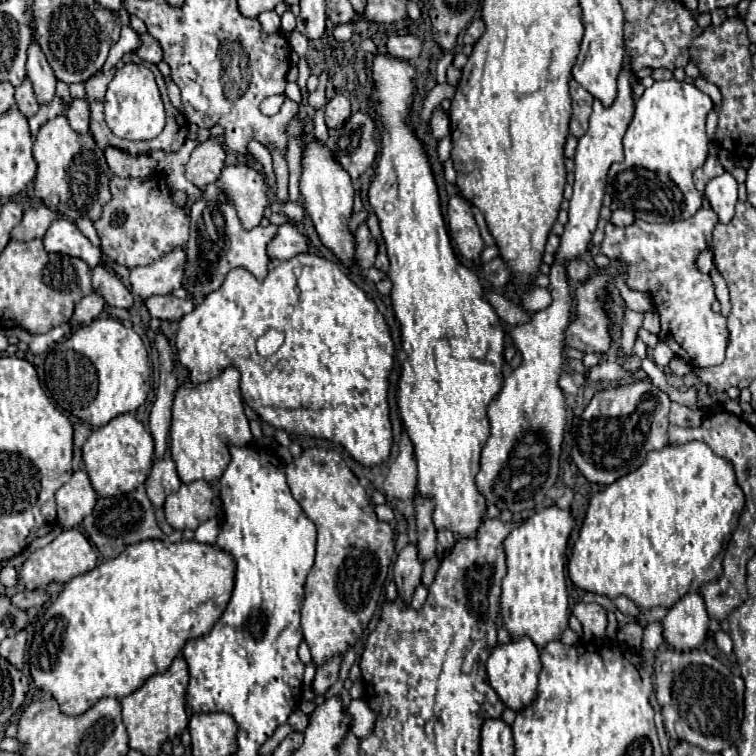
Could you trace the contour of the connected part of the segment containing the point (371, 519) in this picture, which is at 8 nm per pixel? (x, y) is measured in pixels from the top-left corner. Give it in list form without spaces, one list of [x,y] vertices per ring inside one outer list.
[[[310,447],[304,449],[296,459],[284,467],[288,487],[294,499],[300,503],[308,519],[318,529],[318,543],[316,543],[316,563],[306,579],[304,589],[304,603],[302,603],[302,631],[304,641],[310,647],[312,661],[316,665],[324,663],[332,655],[344,653],[350,645],[354,645],[364,629],[368,627],[376,603],[382,595],[382,585],[388,575],[388,567],[394,555],[394,531],[388,523],[378,521],[374,507],[370,505],[370,497],[366,489],[360,485],[356,475],[350,471],[342,455],[330,447]]]

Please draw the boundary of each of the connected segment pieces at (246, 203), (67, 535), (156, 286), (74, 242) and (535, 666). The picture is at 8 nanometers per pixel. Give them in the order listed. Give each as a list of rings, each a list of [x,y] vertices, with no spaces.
[[[226,165],[220,175],[222,189],[238,209],[244,229],[260,225],[262,213],[268,207],[268,183],[256,167]]]
[[[64,529],[52,543],[48,543],[42,549],[36,549],[28,557],[28,561],[18,569],[18,575],[24,581],[26,589],[36,589],[36,587],[44,587],[52,581],[66,583],[76,575],[88,573],[96,567],[96,561],[98,561],[98,557],[96,557],[96,551],[90,545],[90,541],[78,529]]]
[[[176,247],[174,251],[162,255],[162,259],[130,269],[130,285],[136,295],[148,299],[152,295],[168,295],[182,287],[186,271],[186,249]]]
[[[64,217],[56,219],[46,231],[44,249],[48,253],[64,253],[70,257],[84,259],[90,267],[96,267],[102,263],[102,251],[94,247],[92,241],[84,237],[82,231]]]
[[[530,637],[510,639],[504,645],[496,645],[486,661],[488,671],[488,683],[494,687],[498,697],[504,701],[506,707],[512,707],[516,711],[530,705],[538,691],[538,673],[540,673],[540,649],[532,643]]]

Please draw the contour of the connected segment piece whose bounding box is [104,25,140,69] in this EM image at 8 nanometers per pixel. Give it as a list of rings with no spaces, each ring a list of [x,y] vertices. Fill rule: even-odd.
[[[122,25],[120,39],[118,39],[118,43],[114,43],[114,47],[110,49],[110,55],[108,55],[106,63],[104,63],[104,69],[114,67],[114,65],[122,59],[122,55],[136,51],[138,47],[140,47],[140,35],[138,35],[130,25]]]

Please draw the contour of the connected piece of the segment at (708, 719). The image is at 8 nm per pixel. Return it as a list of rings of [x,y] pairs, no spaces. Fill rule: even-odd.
[[[668,649],[660,653],[654,663],[654,691],[662,707],[666,733],[674,741],[688,741],[710,753],[720,753],[738,743],[744,711],[744,683],[706,651],[694,649],[678,653]]]

